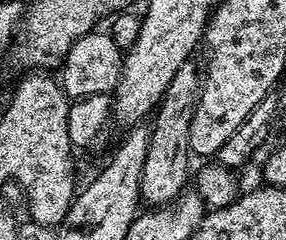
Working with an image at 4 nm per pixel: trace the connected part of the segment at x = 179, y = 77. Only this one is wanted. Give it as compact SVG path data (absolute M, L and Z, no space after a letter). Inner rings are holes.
M195 59L182 62L182 66L178 66L178 71L174 74L174 78L170 78L170 86L166 86L166 94L162 94L159 104L156 105L156 111L151 117L150 123L150 146L146 150L146 162L142 162L142 176L140 178L140 198L145 205L163 206L171 204L181 192L185 191L187 182L190 180L190 168L188 172L188 156L190 157L190 126L192 119L196 113L196 107L200 101L202 91L202 83L200 84L200 72L202 76L202 68L196 65Z

